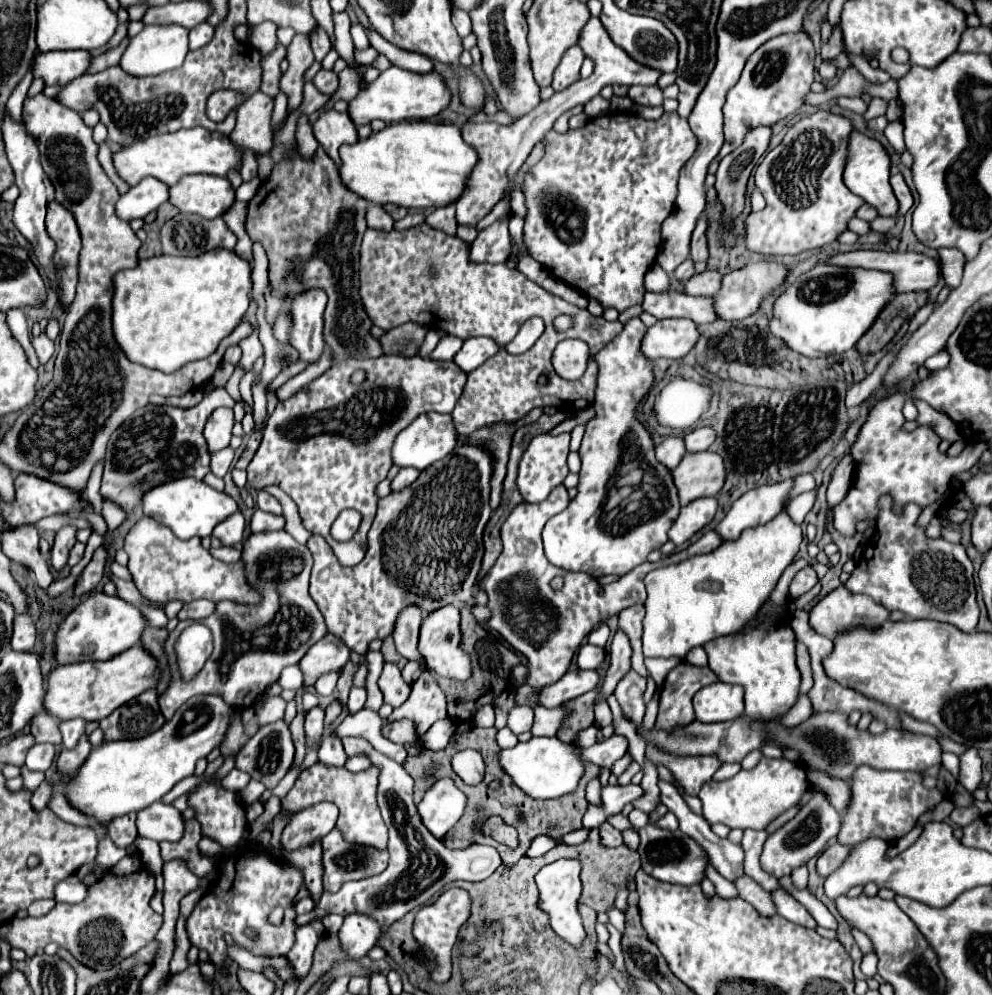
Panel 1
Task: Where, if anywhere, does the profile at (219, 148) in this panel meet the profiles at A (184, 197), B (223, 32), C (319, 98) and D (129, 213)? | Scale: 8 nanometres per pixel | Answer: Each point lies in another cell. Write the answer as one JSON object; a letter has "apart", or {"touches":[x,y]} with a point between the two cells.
{"A":{"touches":[198,173]},"B":{"touches":[176,131]},"C":"apart","D":{"touches":[152,177]}}

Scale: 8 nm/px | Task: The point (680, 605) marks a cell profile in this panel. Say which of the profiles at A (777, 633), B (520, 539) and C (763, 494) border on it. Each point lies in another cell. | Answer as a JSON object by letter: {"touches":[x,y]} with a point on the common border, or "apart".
{"A":{"touches":[725,636]},"B":{"touches":[673,563]},"C":{"touches":[753,527]}}

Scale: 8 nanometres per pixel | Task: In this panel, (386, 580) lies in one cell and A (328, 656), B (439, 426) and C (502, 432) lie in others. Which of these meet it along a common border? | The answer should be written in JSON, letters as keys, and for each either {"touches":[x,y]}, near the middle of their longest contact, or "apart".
{"A":{"touches":[340,641]},"B":{"touches":[440,459]},"C":{"touches":[492,472]}}

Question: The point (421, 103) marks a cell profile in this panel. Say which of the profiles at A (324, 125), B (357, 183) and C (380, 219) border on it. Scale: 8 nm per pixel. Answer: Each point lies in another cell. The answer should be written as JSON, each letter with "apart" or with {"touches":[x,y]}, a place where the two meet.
{"A":{"touches":[350,118]},"B":{"touches":[408,120]},"C":"apart"}

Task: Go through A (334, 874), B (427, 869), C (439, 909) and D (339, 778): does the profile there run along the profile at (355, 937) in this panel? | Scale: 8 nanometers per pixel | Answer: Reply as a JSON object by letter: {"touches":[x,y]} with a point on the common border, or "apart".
{"A":"apart","B":{"touches":[368,918]},"C":"apart","D":"apart"}

